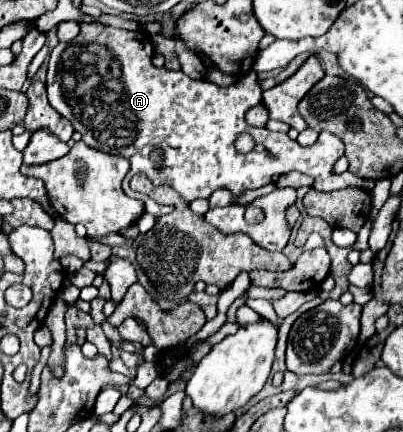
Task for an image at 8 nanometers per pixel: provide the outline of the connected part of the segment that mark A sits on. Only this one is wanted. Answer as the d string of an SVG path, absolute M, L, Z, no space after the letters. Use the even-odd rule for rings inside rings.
M79 22L81 32L77 38L65 44L57 44L49 54L49 72L47 72L47 94L49 104L67 120L71 120L73 128L81 132L83 142L95 150L123 156L131 160L139 152L149 152L151 148L163 148L165 162L163 170L157 172L151 162L143 168L143 172L149 172L149 180L157 184L171 186L183 202L193 200L207 200L215 190L225 188L231 192L233 198L241 198L249 190L257 190L263 184L275 182L281 174L287 174L291 170L303 172L315 180L315 188L321 192L339 190L347 186L357 186L371 190L373 180L357 178L349 172L335 174L333 164L341 158L343 142L329 134L321 132L319 140L311 148L299 146L295 140L291 140L287 134L271 132L267 128L253 128L245 122L245 112L251 106L257 106L261 100L261 86L255 70L239 76L239 80L227 88L217 86L209 80L193 80L183 72L169 72L167 68L157 68L151 64L151 58L155 54L155 48L147 34L143 32L131 32L113 28L101 22ZM247 132L255 138L255 148L249 154L239 154L233 146L233 140L237 134Z

